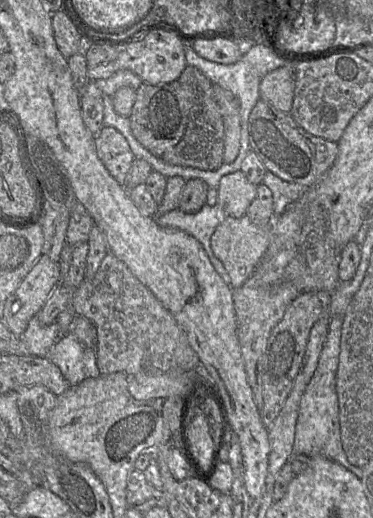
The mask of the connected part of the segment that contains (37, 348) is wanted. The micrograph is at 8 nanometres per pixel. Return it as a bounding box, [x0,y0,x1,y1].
[21,315,59,357]

